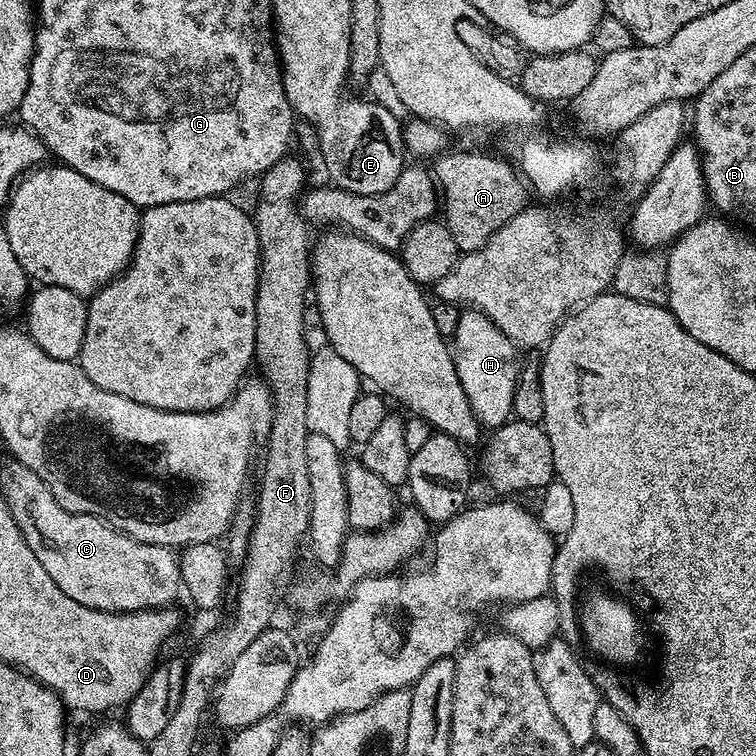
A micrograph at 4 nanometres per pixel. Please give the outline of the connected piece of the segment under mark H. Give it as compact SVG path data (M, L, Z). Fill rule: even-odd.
M475 310L461 311L454 335L456 373L476 419L485 429L495 430L508 423L513 415L515 386L522 365L519 354L517 344L506 338L506 334L502 334L502 330L498 330L498 326L494 326L486 314Z

